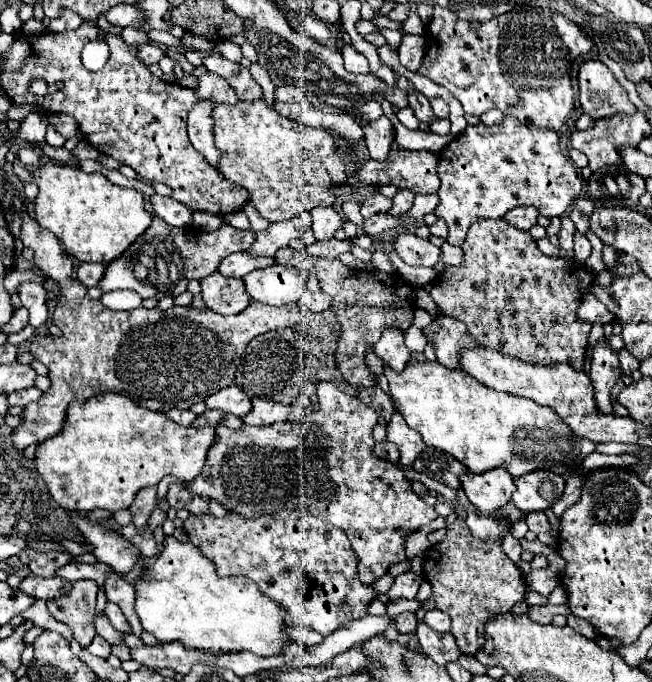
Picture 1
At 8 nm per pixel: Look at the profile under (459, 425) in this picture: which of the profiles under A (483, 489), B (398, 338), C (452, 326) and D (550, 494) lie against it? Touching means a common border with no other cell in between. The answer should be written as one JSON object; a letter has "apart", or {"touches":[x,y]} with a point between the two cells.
{"A":{"touches":[491,469]},"B":{"touches":[395,369]},"C":{"touches":[447,365]},"D":{"touches":[541,469]}}

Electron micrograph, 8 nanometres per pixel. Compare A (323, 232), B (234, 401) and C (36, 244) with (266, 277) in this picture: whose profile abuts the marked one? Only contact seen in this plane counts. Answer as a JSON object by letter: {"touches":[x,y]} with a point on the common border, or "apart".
{"A":"apart","B":"apart","C":{"touches":[272,305]}}

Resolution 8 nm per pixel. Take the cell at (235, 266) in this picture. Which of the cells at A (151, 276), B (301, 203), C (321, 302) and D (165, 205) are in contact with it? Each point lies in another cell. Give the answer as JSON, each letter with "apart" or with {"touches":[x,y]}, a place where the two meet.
{"A":{"touches":[228,255]},"B":"apart","C":"apart","D":"apart"}

